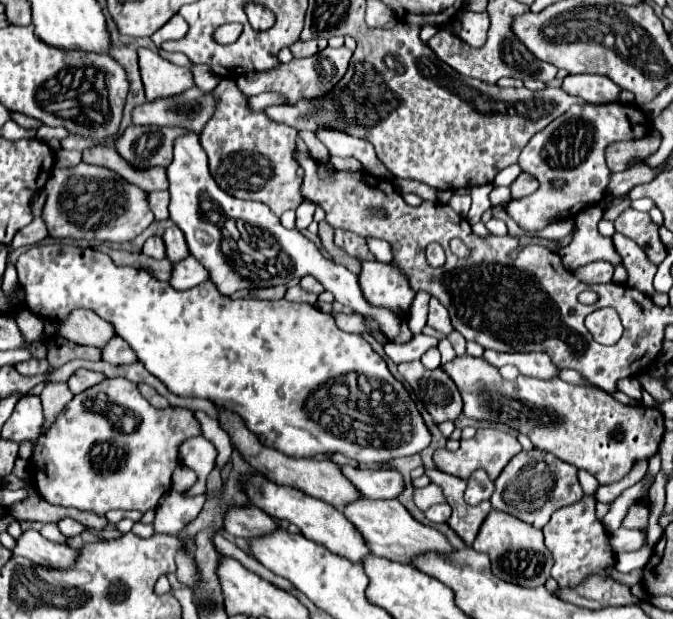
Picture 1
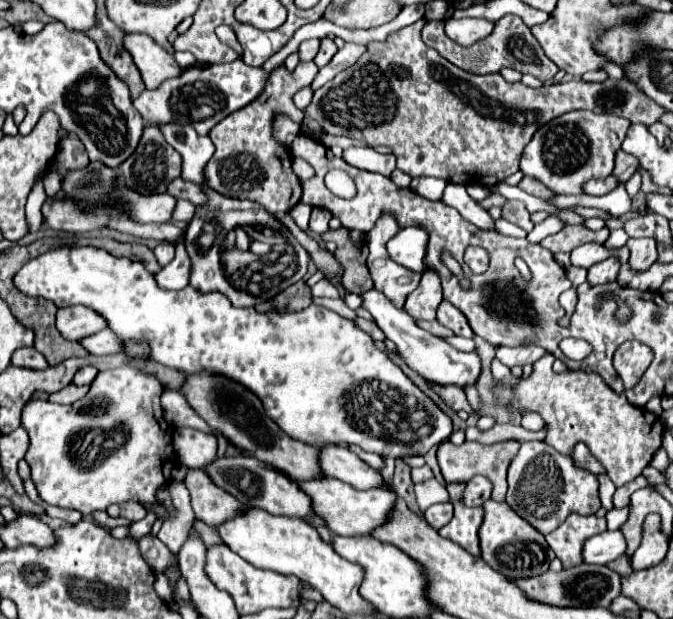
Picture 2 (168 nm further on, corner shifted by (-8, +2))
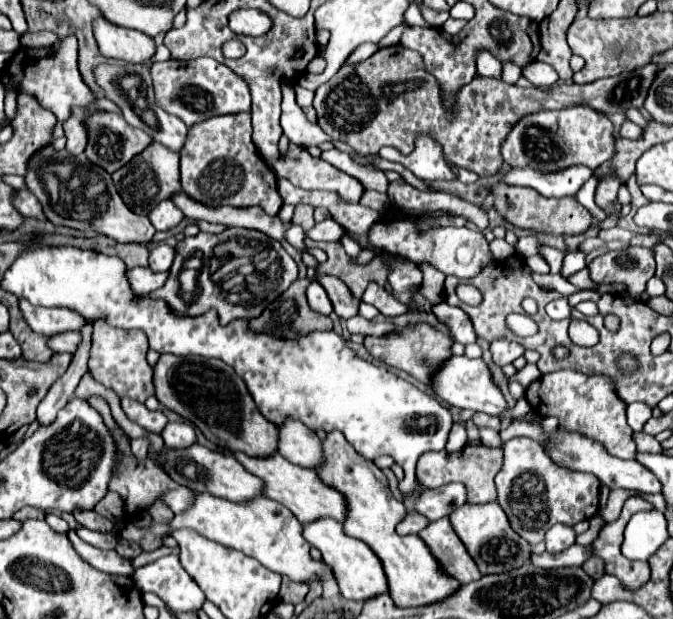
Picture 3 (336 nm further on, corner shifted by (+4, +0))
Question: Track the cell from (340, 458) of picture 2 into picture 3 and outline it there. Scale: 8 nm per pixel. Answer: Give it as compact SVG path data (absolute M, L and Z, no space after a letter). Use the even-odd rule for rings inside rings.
M286 419L278 425L278 453L290 463L316 469L320 465L320 439L302 421Z

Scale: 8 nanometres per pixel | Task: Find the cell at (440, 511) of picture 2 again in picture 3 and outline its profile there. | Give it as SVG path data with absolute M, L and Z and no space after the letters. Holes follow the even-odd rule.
M408 511L408 515L398 523L396 531L398 531L400 535L416 535L416 533L420 533L426 525L428 525L428 521L424 521L424 517L420 517L420 513L416 515L416 513Z

